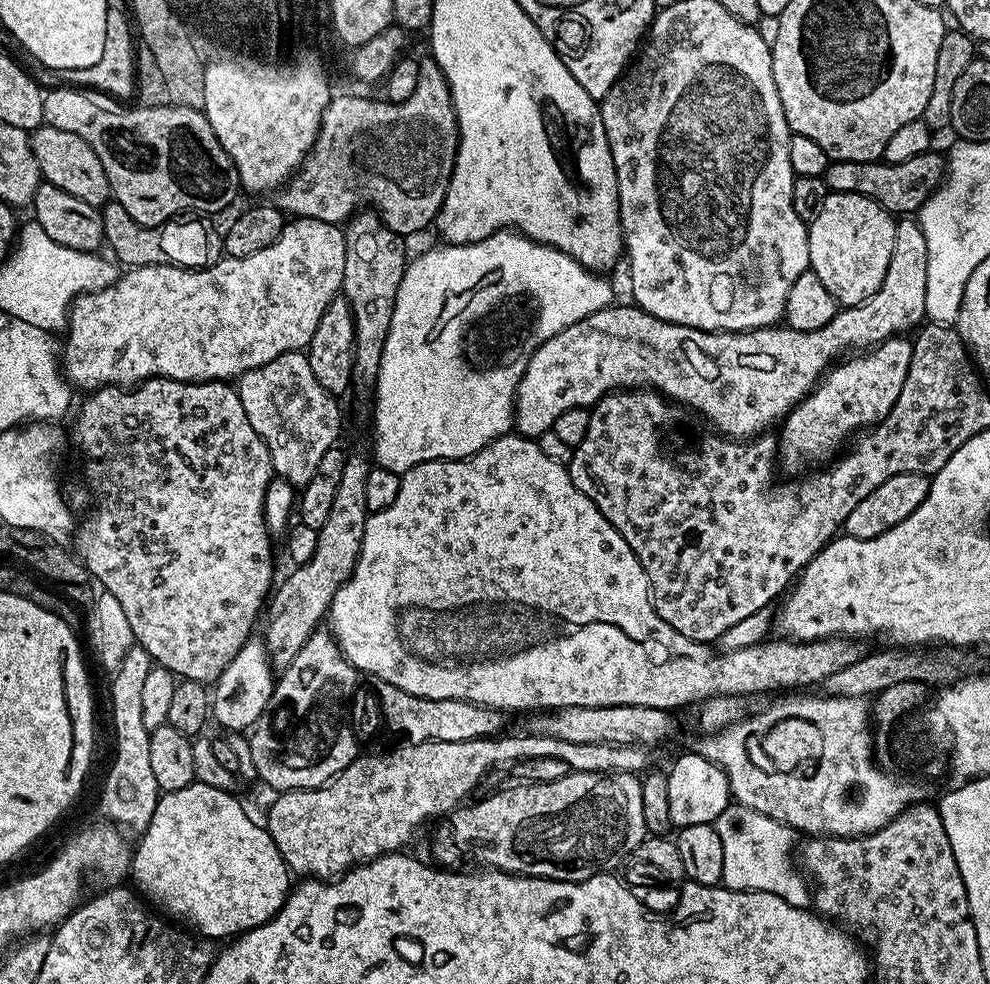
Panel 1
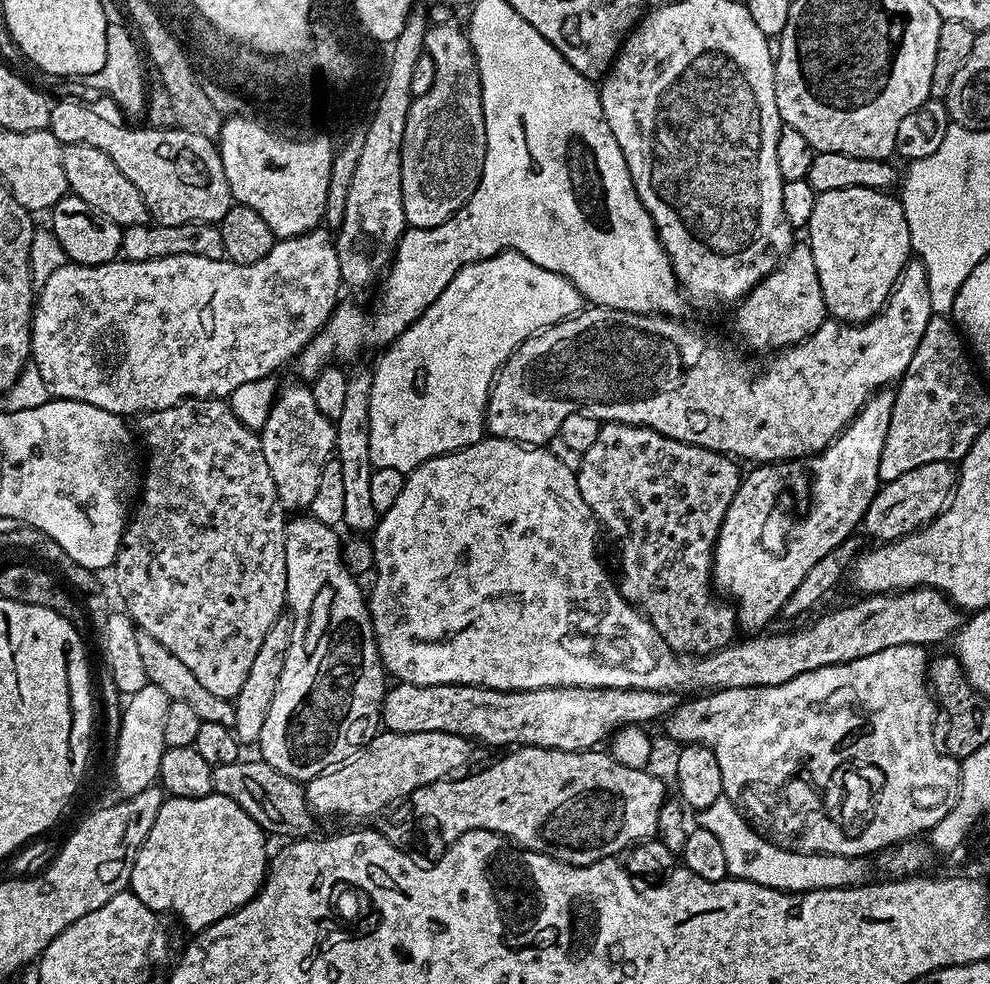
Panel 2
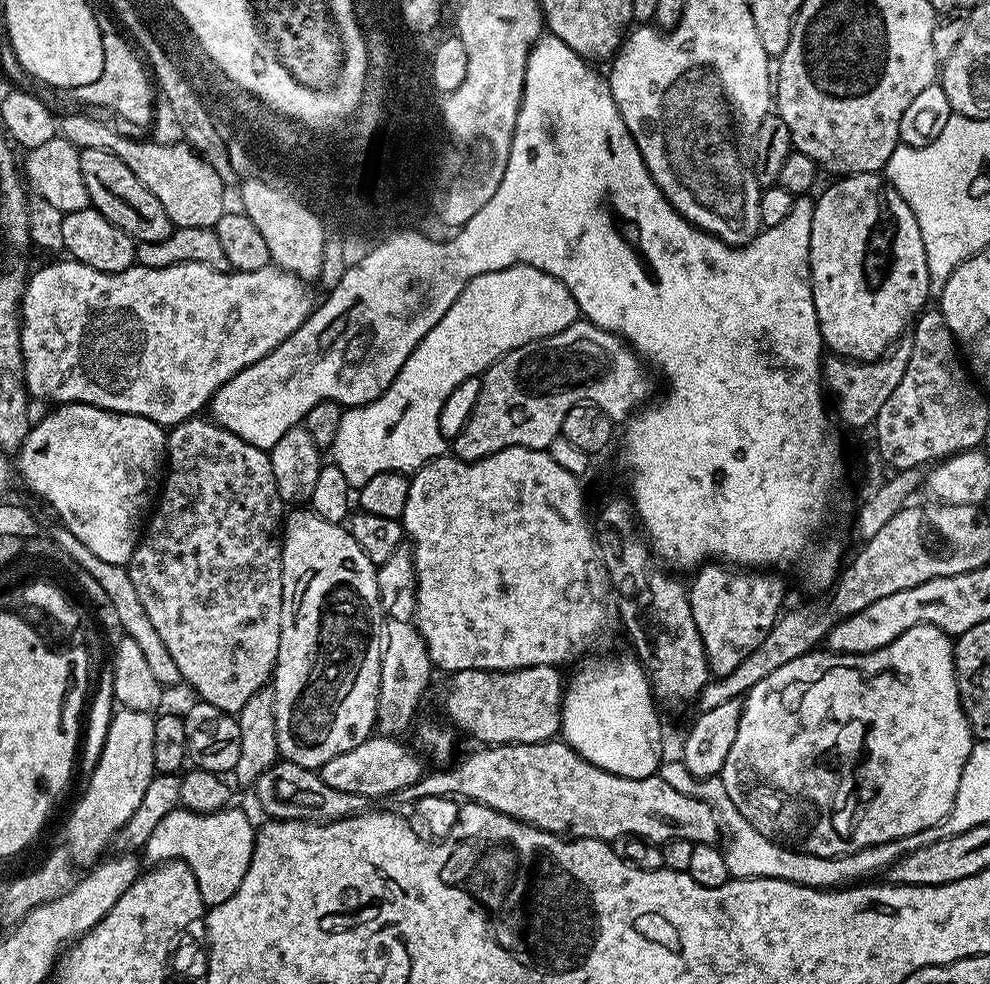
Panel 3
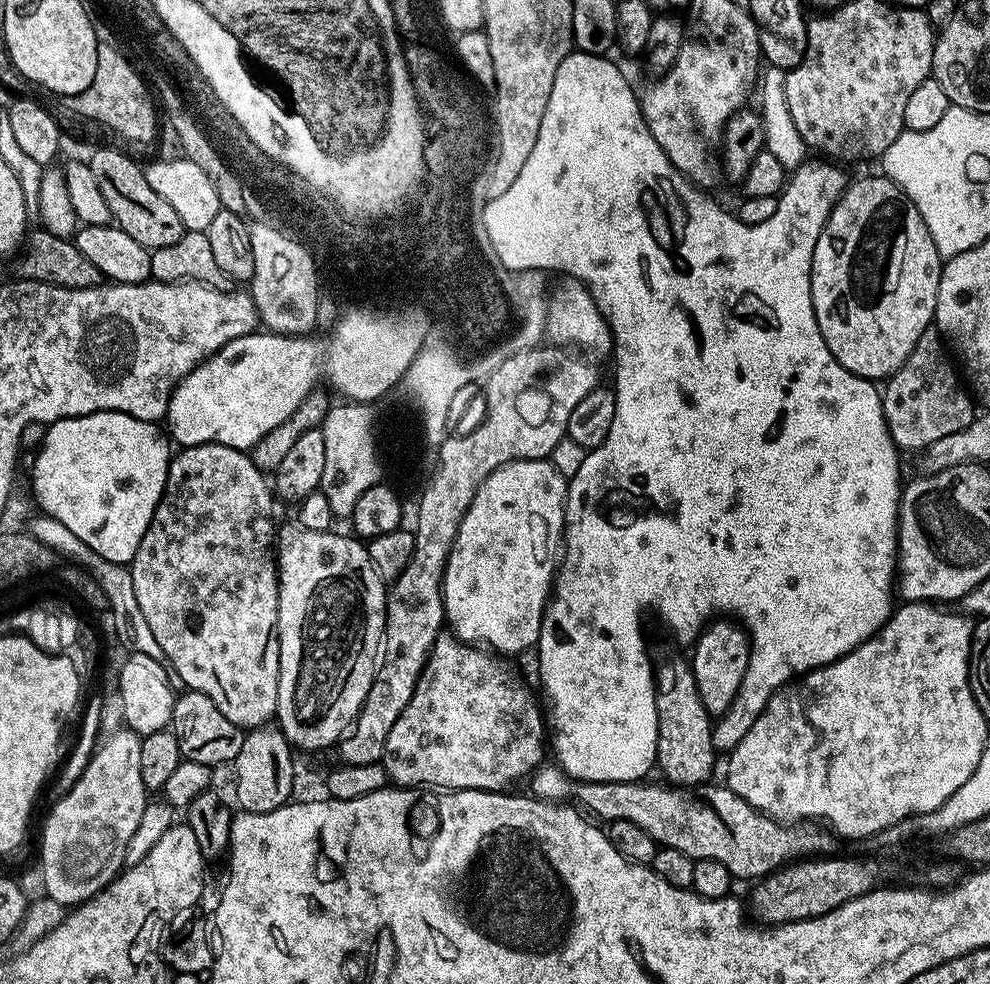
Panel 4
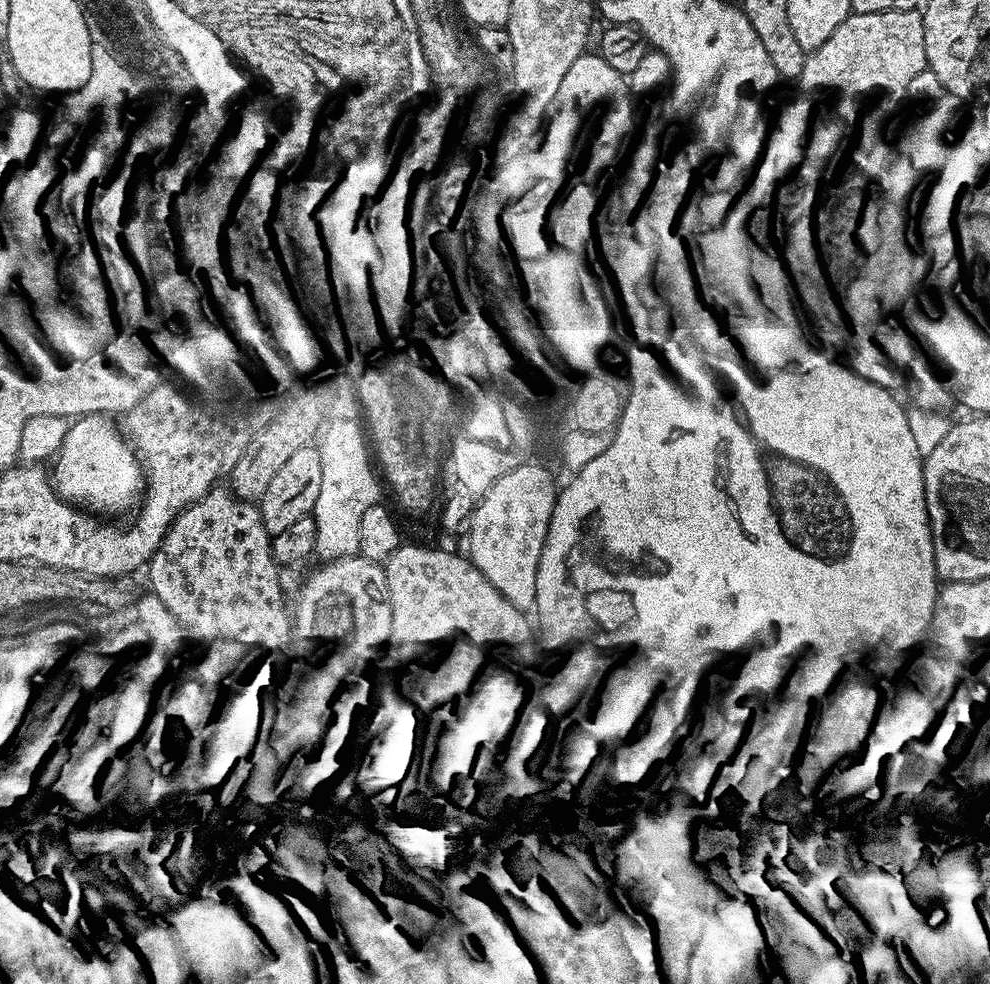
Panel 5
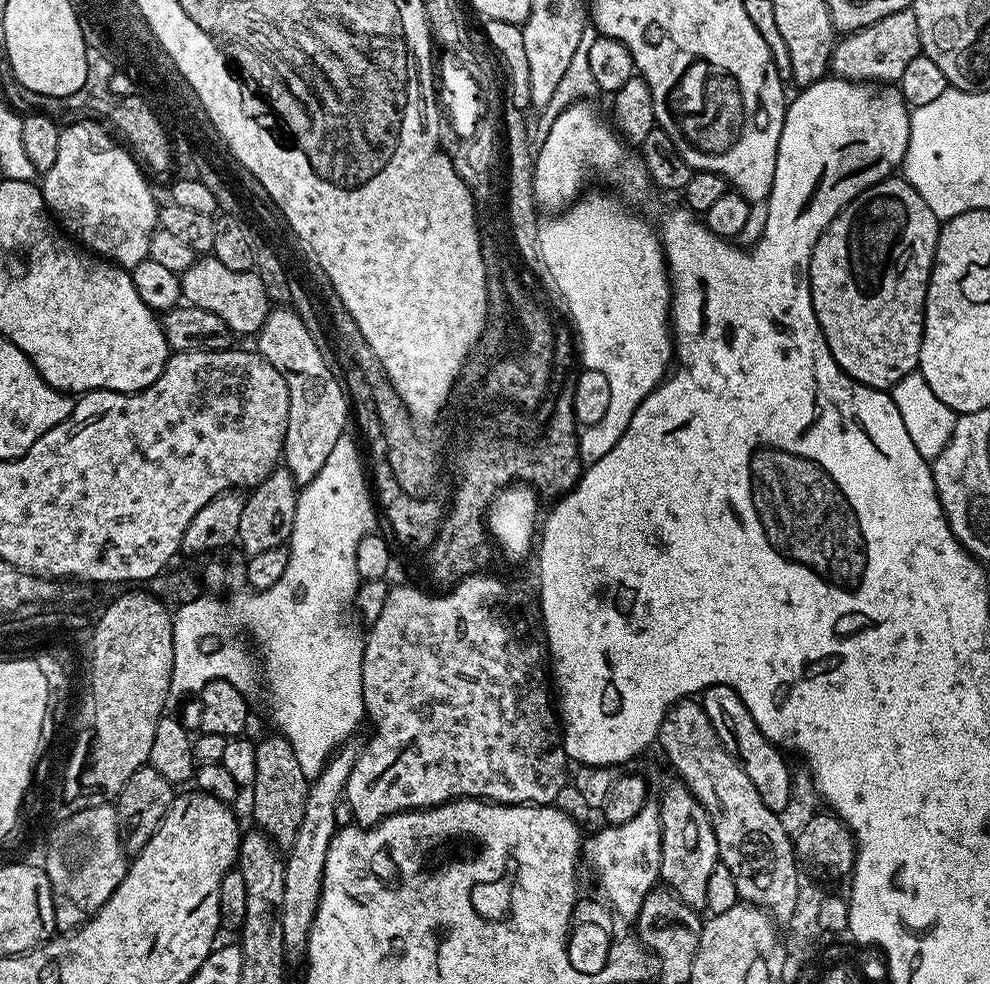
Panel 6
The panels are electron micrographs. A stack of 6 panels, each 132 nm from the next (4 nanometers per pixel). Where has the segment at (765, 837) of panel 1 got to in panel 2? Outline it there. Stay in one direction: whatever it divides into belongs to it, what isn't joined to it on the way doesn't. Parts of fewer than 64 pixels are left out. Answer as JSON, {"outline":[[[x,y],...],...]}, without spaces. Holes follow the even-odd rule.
{"outline":[[[719,796],[710,806],[699,809],[699,827],[710,830],[710,834],[718,837],[722,846],[722,855],[726,858],[726,870],[729,877],[738,880],[758,882],[767,888],[777,888],[783,892],[813,892],[814,890],[834,890],[835,888],[854,888],[869,879],[868,863],[863,856],[831,856],[829,852],[798,852],[791,848],[785,848],[779,843],[771,844],[763,840],[754,829],[748,825],[749,821],[737,810],[736,805],[728,801],[727,796]]]}

